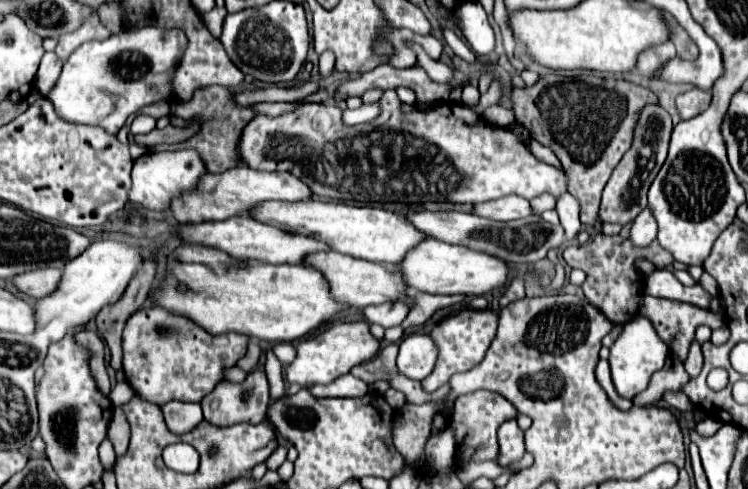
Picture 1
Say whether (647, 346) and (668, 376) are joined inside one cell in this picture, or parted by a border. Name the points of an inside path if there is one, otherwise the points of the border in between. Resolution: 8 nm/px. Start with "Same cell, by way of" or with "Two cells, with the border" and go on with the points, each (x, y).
Two cells, with the border (633, 401), (640, 392), (648, 388), (651, 377), (664, 367), (671, 352)

